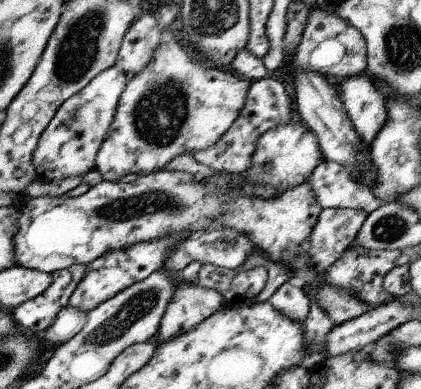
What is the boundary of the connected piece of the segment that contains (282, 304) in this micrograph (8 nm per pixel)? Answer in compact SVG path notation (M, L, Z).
M288 281L281 284L267 301L284 317L288 317L292 321L301 323L309 312L309 298L298 287L289 284Z

